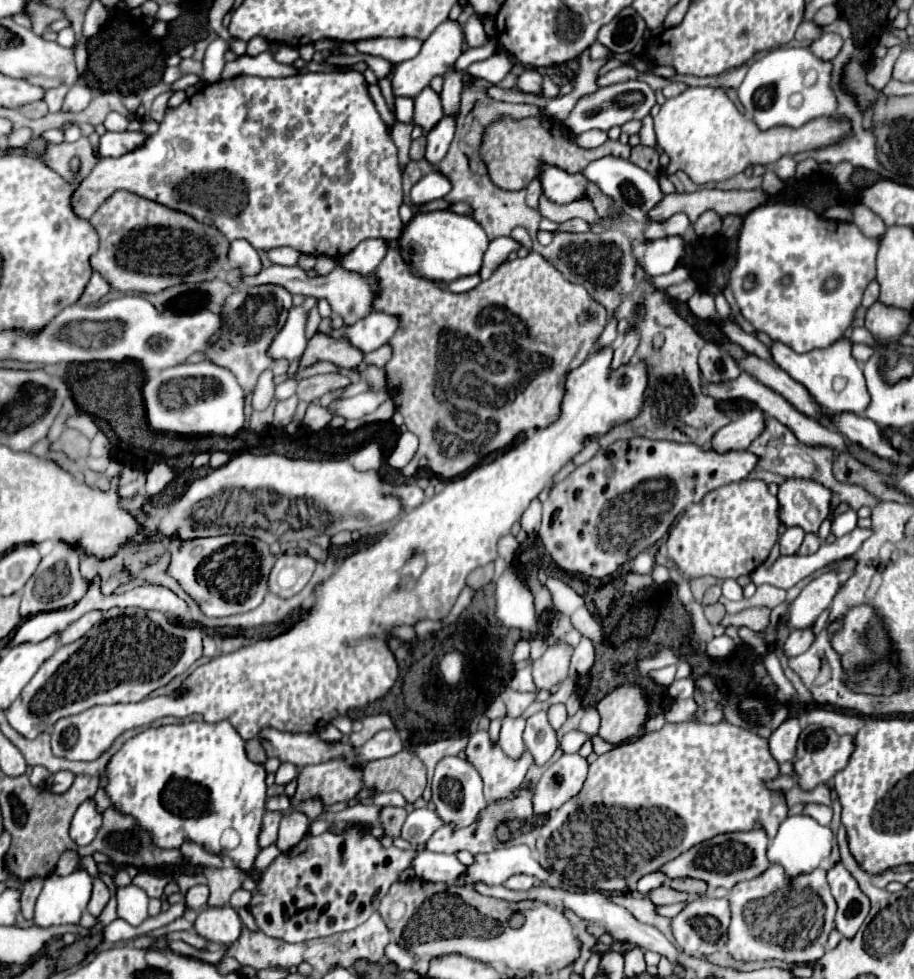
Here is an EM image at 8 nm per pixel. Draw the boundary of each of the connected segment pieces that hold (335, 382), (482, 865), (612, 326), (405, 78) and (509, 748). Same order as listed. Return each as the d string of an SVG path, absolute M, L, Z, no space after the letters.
M328 373L328 375L316 375L316 377L308 377L298 381L298 389L296 395L300 401L304 403L316 403L324 393L328 391L336 391L340 387L350 385L352 381L346 375L338 375L338 373Z
M518 845L474 855L474 863L468 865L466 871L456 879L456 885L502 885L508 877L516 873L534 875L542 881L548 877L548 871L540 867L540 863L534 859L534 853L526 845Z
M612 319L606 327L604 327L604 331L602 331L602 335L598 337L598 341L596 341L596 345L594 345L594 349L596 351L600 351L600 349L604 349L604 347L610 347L614 341L616 341L616 321Z
M446 19L444 23L440 23L434 33L424 41L420 53L398 65L394 77L392 77L392 91L396 97L416 97L416 93L420 93L420 89L426 89L430 85L430 81L436 75L444 75L448 69L454 67L454 63L458 61L458 57L462 55L462 45L464 45L464 29L458 21Z
M504 715L502 727L500 727L500 743L506 745L506 755L518 759L524 751L524 741L522 741L522 731L524 731L524 719Z

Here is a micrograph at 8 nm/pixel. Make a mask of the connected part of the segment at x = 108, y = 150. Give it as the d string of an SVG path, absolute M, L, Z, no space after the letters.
M124 131L124 133L106 133L100 137L100 157L122 157L136 149L136 145L144 145L148 139L142 131Z

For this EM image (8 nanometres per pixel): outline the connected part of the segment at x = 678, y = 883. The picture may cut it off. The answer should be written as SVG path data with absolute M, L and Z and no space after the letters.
M676 879L676 881L670 881L670 887L672 889L678 889L678 891L686 891L690 895L702 895L708 891L708 885L704 881L698 881L698 879Z

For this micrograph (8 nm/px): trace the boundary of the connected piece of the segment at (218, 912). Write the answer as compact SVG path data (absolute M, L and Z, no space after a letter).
M230 905L206 907L198 913L194 929L200 937L212 943L232 945L242 933L242 919L238 917L236 909Z

